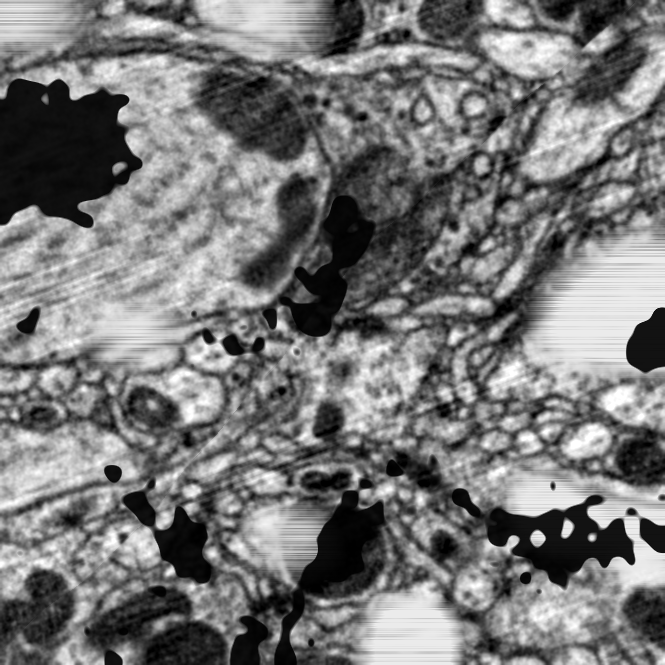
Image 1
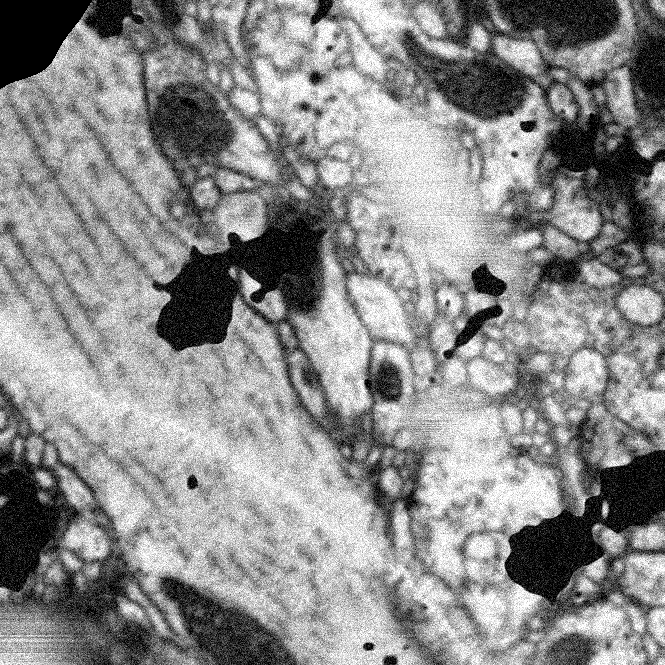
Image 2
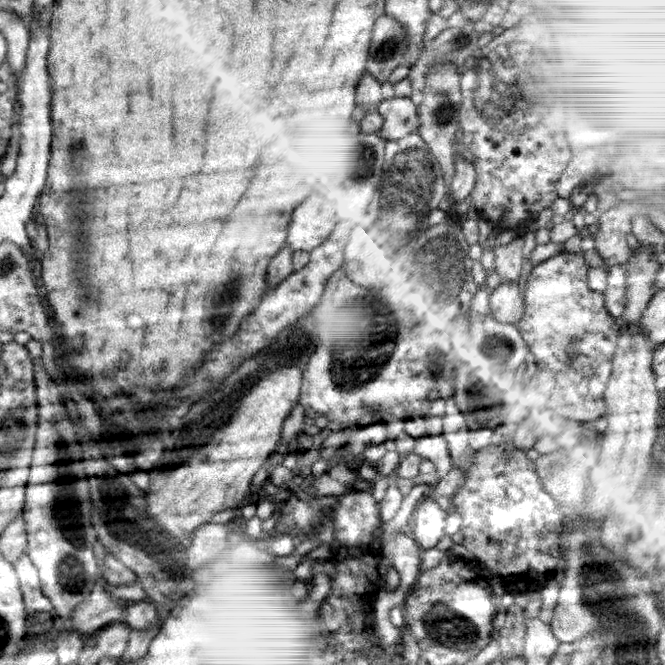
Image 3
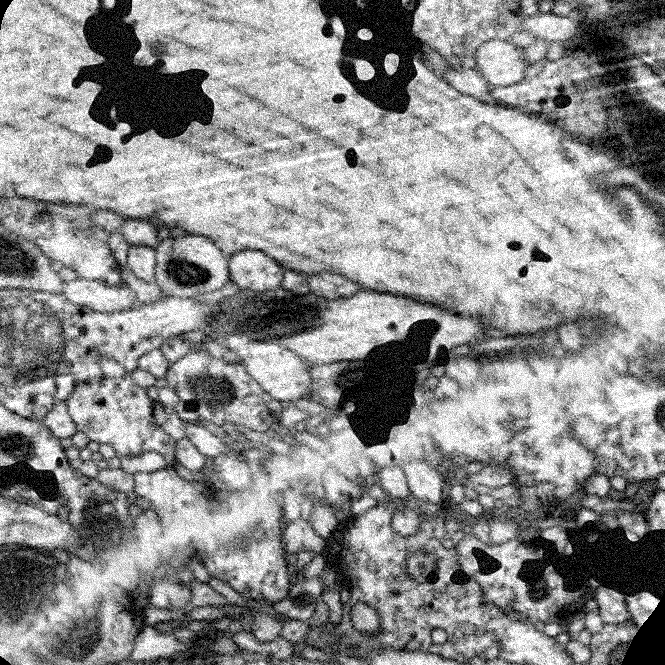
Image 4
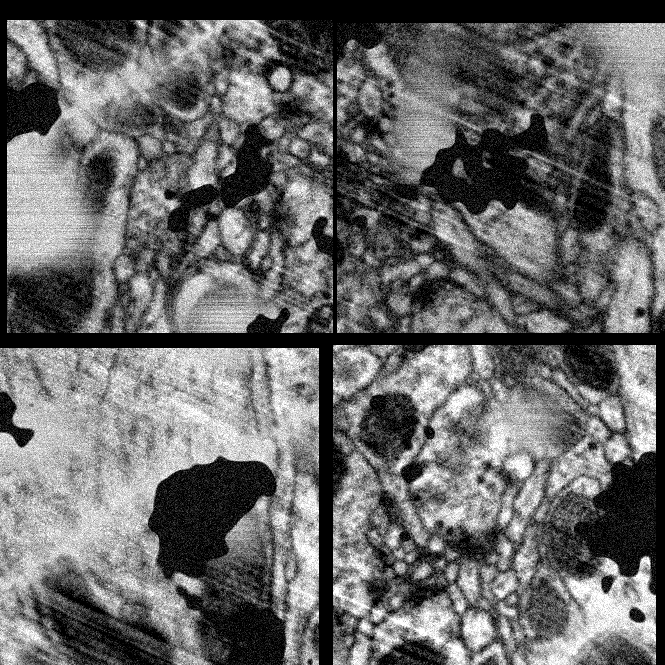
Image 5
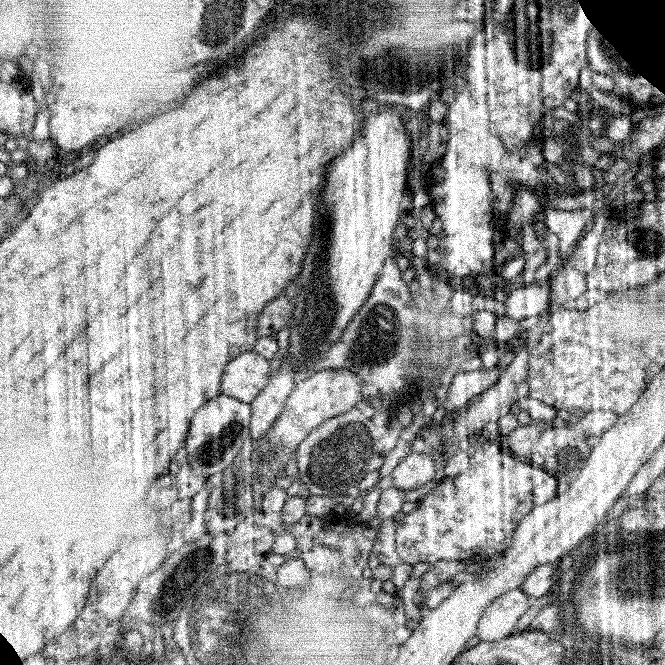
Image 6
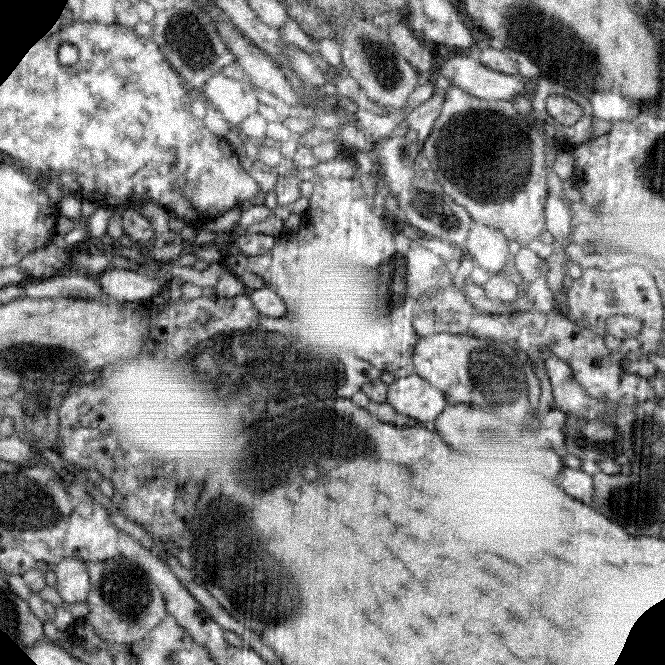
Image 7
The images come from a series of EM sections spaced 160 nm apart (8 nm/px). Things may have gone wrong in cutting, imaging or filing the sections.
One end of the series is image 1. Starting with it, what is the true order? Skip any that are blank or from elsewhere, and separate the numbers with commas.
1, 7, 5, 3, 6, 4, 2

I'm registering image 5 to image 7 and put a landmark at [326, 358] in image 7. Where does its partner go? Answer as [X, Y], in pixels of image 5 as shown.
[18, 663]

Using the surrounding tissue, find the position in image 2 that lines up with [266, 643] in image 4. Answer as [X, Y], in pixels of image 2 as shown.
[634, 200]

